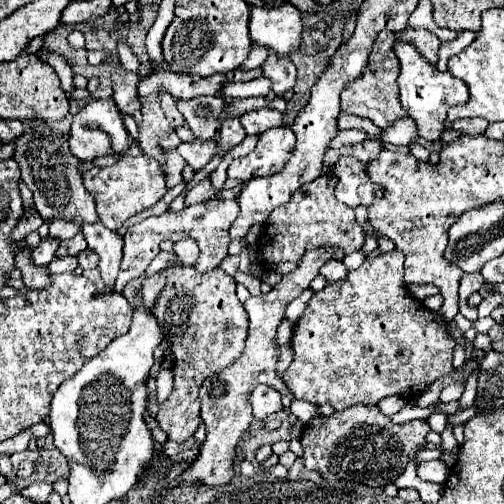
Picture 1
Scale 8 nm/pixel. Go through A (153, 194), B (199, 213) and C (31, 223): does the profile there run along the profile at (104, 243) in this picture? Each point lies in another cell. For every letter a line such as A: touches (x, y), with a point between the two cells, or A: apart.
A: touches (105, 226)
B: touches (120, 263)
C: apart

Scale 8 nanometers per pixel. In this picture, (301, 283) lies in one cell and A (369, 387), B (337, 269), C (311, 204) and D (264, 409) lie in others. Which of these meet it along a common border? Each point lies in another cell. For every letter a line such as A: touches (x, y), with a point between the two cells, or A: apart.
A: touches (285, 385)
B: touches (328, 261)
C: touches (316, 248)
D: touches (253, 390)

